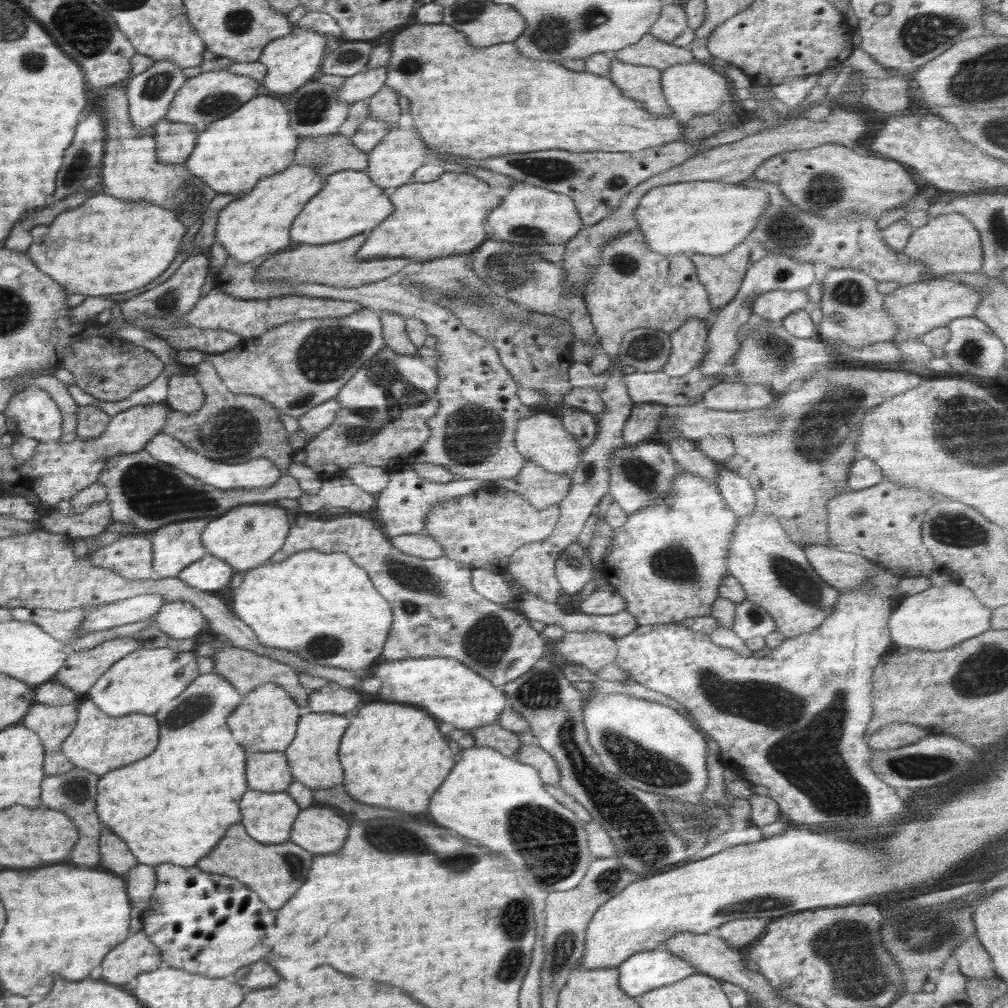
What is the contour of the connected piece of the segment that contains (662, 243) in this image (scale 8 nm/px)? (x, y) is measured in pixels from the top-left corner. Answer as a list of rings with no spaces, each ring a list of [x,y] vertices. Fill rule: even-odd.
[[[712,181],[677,183],[652,188],[635,211],[637,236],[646,239],[652,251],[722,256],[744,241],[756,228],[769,206],[769,191],[763,187],[720,184]]]

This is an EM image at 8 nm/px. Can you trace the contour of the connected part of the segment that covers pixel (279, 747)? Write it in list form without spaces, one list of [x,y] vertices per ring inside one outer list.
[[[273,683],[252,689],[242,702],[232,710],[226,724],[234,734],[234,740],[244,748],[247,755],[260,752],[283,752],[292,742],[297,731],[303,708],[280,686]]]

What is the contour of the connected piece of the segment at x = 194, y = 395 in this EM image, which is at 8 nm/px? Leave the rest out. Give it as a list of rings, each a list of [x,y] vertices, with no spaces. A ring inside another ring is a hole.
[[[170,375],[168,379],[169,408],[185,414],[193,414],[204,405],[206,394],[195,375]]]

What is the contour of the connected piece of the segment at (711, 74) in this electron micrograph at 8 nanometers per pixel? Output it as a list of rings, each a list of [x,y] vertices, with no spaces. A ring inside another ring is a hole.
[[[698,60],[686,64],[676,64],[661,71],[662,92],[668,106],[673,109],[683,123],[687,123],[696,114],[716,112],[724,101],[733,99],[730,79],[714,71],[708,63]]]

